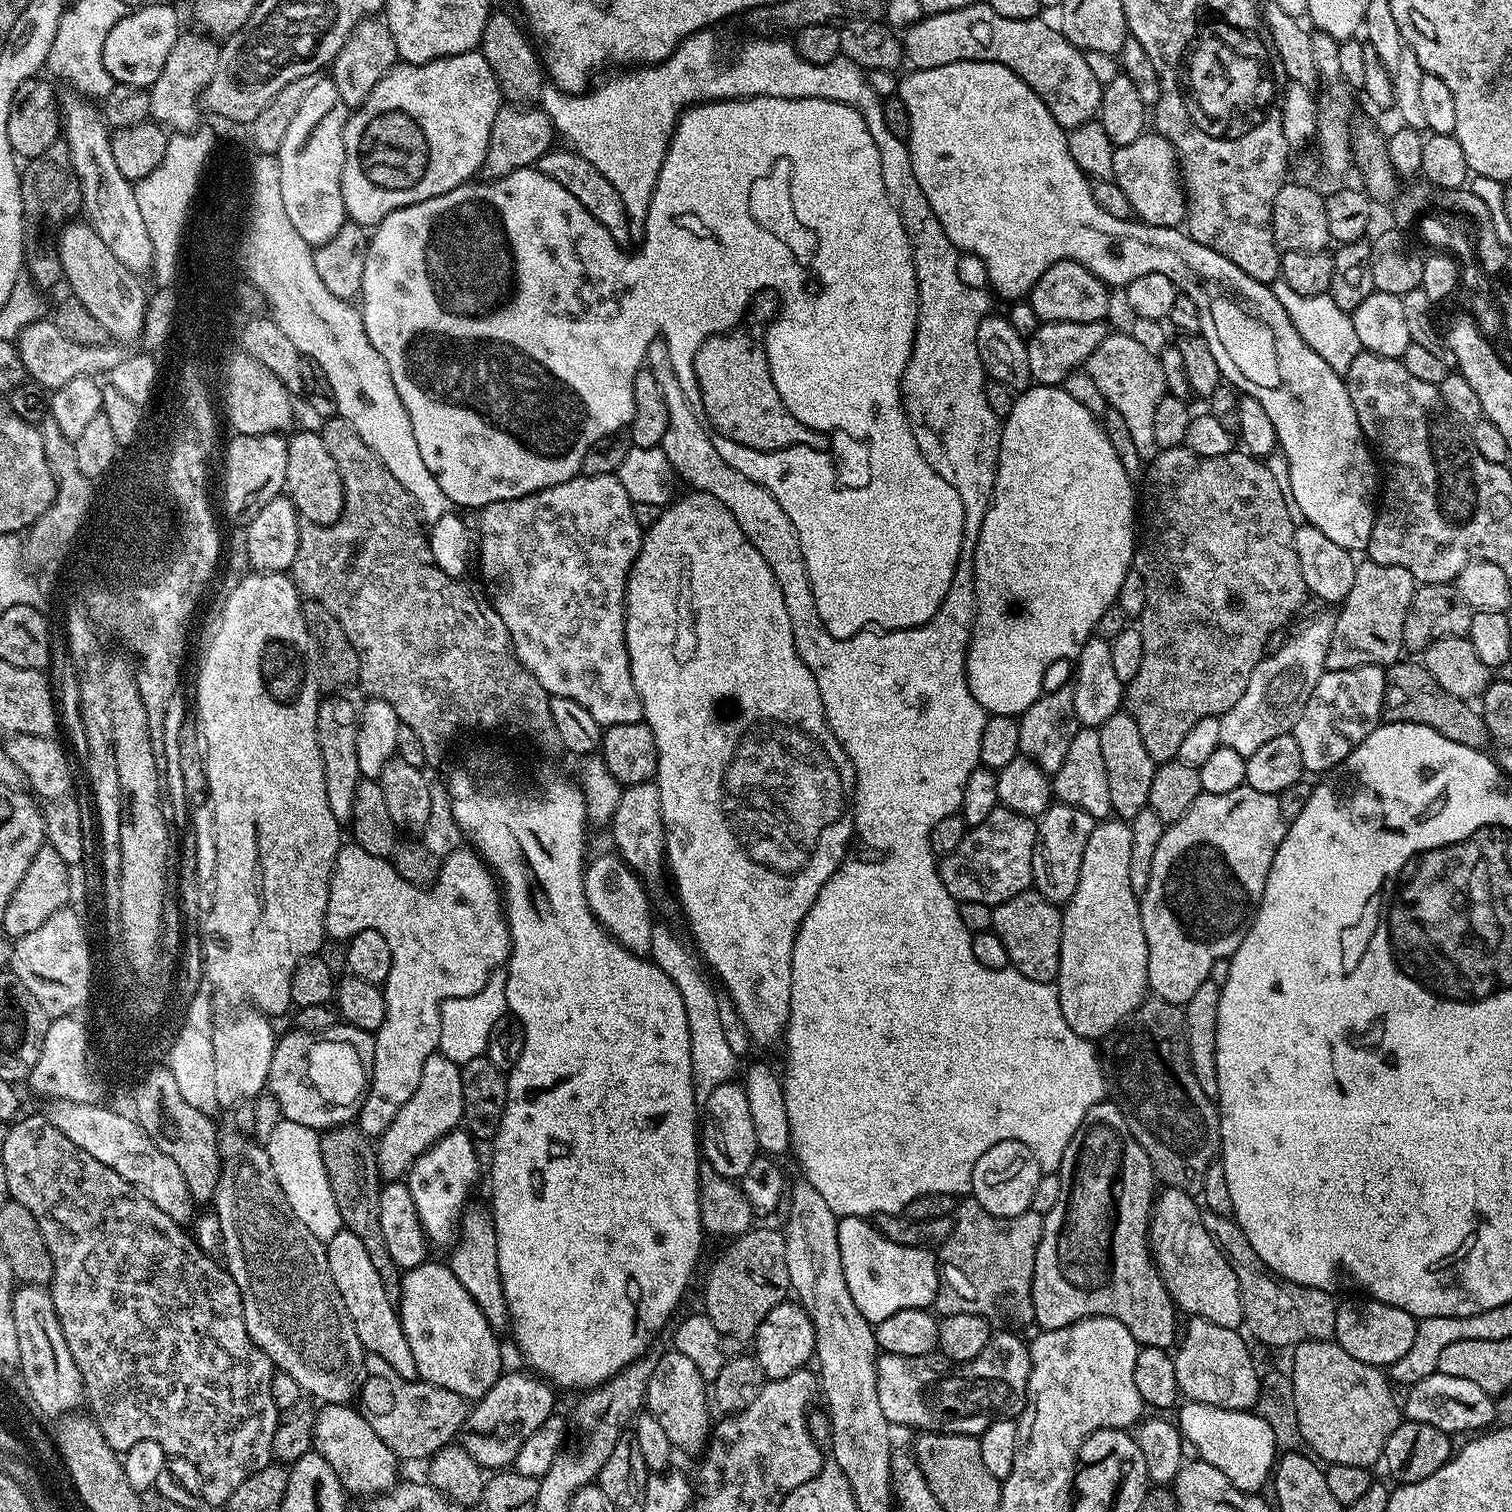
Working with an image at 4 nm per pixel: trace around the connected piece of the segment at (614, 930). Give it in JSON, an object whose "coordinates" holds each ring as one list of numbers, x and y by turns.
{"coordinates":[[611,855,600,856,593,864,591,861,587,865,584,873,586,902,600,925,622,946,626,946,628,952,648,954,654,917,648,909,648,896,644,893,645,885,619,855]]}

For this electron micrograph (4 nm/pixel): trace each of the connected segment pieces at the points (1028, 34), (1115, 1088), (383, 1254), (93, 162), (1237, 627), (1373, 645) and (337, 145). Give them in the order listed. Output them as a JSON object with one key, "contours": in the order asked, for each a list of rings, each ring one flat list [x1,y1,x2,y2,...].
{"contours":[[[973,2,962,10,921,16,918,22,903,29,902,43,907,63,912,63,913,69,981,60,998,62,1014,70,1014,74,1046,102,1046,110,1050,110,1066,130,1082,126,1100,111,1102,85,1094,78,1090,66,1086,66,1084,52,1072,45,1059,27,1052,25,1051,28,1044,18,1002,18,1002,14,996,13,986,2]],[[1159,998,1144,1003,1103,1041,1102,1067,1110,1096,1126,1118,1130,1134,1146,1150,1161,1185,1193,1194,1203,1193,1206,1170,1217,1163,1220,1151,1220,1113,1213,1097,1198,1086,1188,1061,1188,1047,1184,1033,1184,1009]],[[342,1124,339,1128,327,1129,320,1136,320,1149,330,1190,334,1194,334,1206,338,1206,338,1214,342,1214,344,1228,362,1241,366,1254,370,1254,374,1270,378,1270,378,1278,382,1278,382,1286,386,1286,386,1294,393,1298,399,1297,402,1270,394,1262,394,1258,390,1258,390,1250,386,1250,386,1237,382,1235,382,1226,378,1219,382,1177,380,1167,376,1165,375,1147,359,1126]],[[74,92,60,96,58,111,62,117,62,136,71,154,71,164,83,192,82,210,92,229,106,246,126,266,137,274,152,272,154,242,146,230,135,194,135,185,125,178,115,165,111,133,101,113,85,97]],[[1187,446,1161,448,1153,460,1147,461,1143,480,1142,535,1134,553,1135,571,1140,572,1146,582,1146,606,1138,617,1142,634,1142,667,1126,686,1126,711,1132,715,1134,722,1138,722,1142,743,1146,745,1146,750,1150,750,1150,758,1163,762,1177,759,1178,746,1182,746,1182,738,1186,738,1194,722,1202,722,1202,718,1211,716,1223,716,1234,706,1234,702,1238,702,1238,698,1242,698,1242,694,1246,694,1254,666,1258,666,1258,662,1266,655,1264,647,1270,634,1285,627,1283,624,1303,606,1304,599,1309,599,1310,593,1298,566,1298,554,1292,545,1292,535,1297,525,1293,524,1290,513,1286,511,1282,490,1278,490,1278,482,1274,482,1274,474,1270,474,1263,459,1250,456,1243,450,1233,450,1218,458,1206,458,1194,454]],[[1370,559,1357,563,1354,586,1350,586,1350,594,1346,594,1338,608,1340,613,1335,613,1332,622,1325,669,1333,672,1367,664,1387,666,1397,663,1405,651,1404,623,1417,587,1410,570,1402,566,1386,566]],[[330,76,313,79,276,153,282,202,294,230,310,245,325,244,347,221,341,176,345,165,345,122,350,110]]]}

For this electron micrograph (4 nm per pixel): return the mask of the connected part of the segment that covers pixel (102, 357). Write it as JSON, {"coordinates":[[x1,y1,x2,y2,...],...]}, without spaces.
{"coordinates":[[41,318,25,326,18,337,18,347,25,373,45,390,66,386,66,382,71,382,74,378,100,378,103,377,103,372,104,375,110,374,114,366,118,366,118,362,122,362,126,355,125,349,120,349,123,347,112,342,102,346,82,346,82,342,66,338,66,334,62,334,62,330,58,330,58,326,47,318]]}

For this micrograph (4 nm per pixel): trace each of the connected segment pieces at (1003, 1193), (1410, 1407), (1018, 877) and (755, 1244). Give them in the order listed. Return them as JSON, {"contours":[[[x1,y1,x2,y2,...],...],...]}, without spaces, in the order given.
{"contours":[[[1003,1140,998,1146,990,1146,990,1150,978,1158,972,1175,971,1195,990,1214,1014,1218,1031,1209,1041,1175,1040,1163,1034,1158,1030,1146,1017,1140]],[[1435,1372,1430,1374,1430,1378,1422,1378,1422,1382,1411,1385,1405,1392,1408,1393,1405,1394,1404,1400,1402,1396,1402,1412,1407,1419,1414,1422,1426,1422,1426,1426,1438,1426,1438,1430,1449,1434,1457,1434,1456,1432,1476,1434,1487,1429,1491,1425,1488,1423,1493,1423,1496,1420,1496,1400,1494,1397,1486,1394,1486,1390,1482,1390,1482,1386,1469,1382,1467,1378,1450,1378,1450,1374]],[[998,806,986,822,971,825,954,851,939,861,940,877,958,902,982,902,993,906,1033,887,1032,863,1036,853,1035,819,1019,816]],[[759,1226,737,1235,731,1242,733,1244,713,1262,704,1280,702,1312,729,1341,751,1341,766,1314,770,1314,774,1306,785,1303,787,1296,784,1295,789,1295,786,1242,783,1231]]]}

